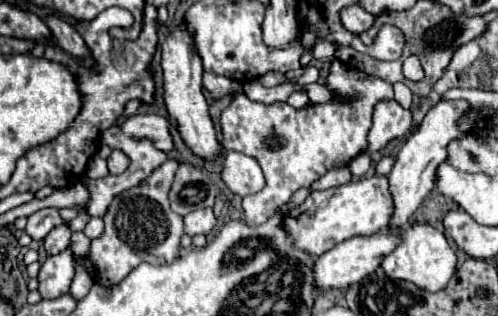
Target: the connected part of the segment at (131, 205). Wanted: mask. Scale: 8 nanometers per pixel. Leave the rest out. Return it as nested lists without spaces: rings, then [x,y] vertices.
[[[166,160],[160,168],[152,172],[152,176],[136,188],[116,196],[104,216],[106,230],[102,238],[92,240],[90,258],[96,264],[96,282],[104,286],[114,286],[124,280],[142,260],[156,258],[160,262],[172,262],[180,252],[180,236],[184,234],[182,218],[172,212],[168,202],[168,192],[174,182],[178,162]]]

